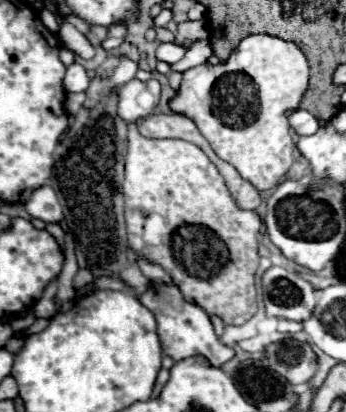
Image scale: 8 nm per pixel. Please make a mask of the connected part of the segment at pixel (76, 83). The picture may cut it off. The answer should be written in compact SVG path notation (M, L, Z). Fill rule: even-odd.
M73 63L71 67L67 67L63 87L69 93L81 93L81 91L85 91L89 87L89 77L87 77L85 69L79 63Z

